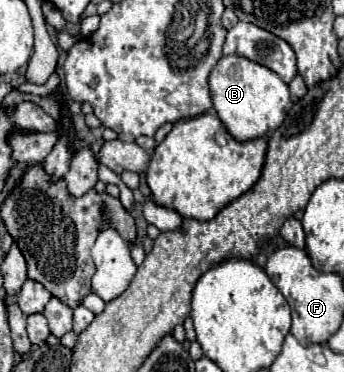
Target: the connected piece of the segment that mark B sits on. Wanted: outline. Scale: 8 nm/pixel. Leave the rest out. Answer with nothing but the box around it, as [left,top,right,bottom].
[209,55,293,141]

